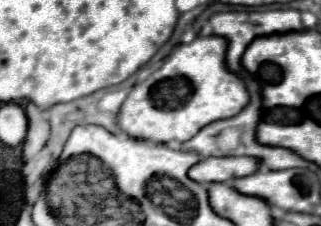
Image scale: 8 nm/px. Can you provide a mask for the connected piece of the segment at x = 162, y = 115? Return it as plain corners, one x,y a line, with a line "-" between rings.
197,36
191,44
177,46
157,72
153,72
141,84
133,86
133,90
129,92
129,96
121,106
117,120
119,128
133,138
143,138
151,142
171,142
171,140
187,142
203,126
239,114
249,104
249,94
245,82
235,72
227,70
225,54
227,54
227,40
219,36

